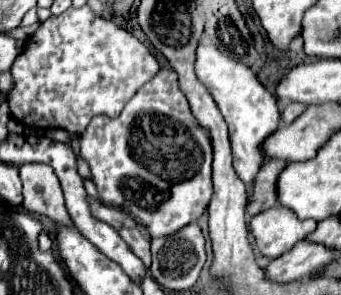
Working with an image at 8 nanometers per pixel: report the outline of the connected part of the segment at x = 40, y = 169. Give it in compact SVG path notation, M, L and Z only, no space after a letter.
M27 163L19 167L19 173L23 181L23 207L73 229L75 225L65 209L63 191L53 169L41 163Z

